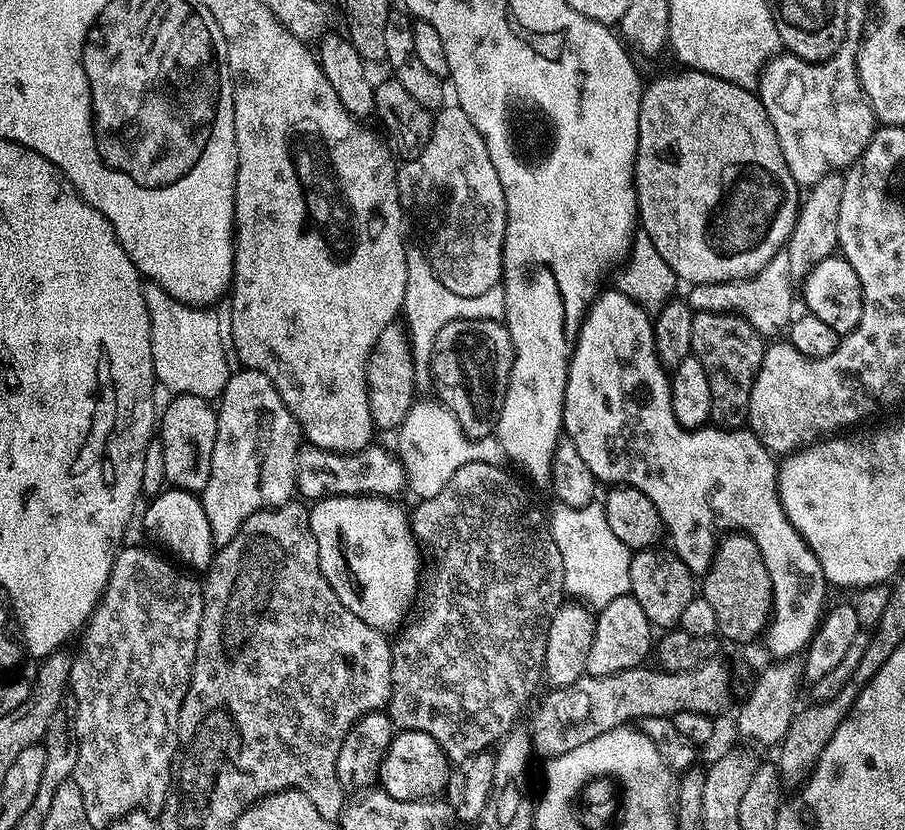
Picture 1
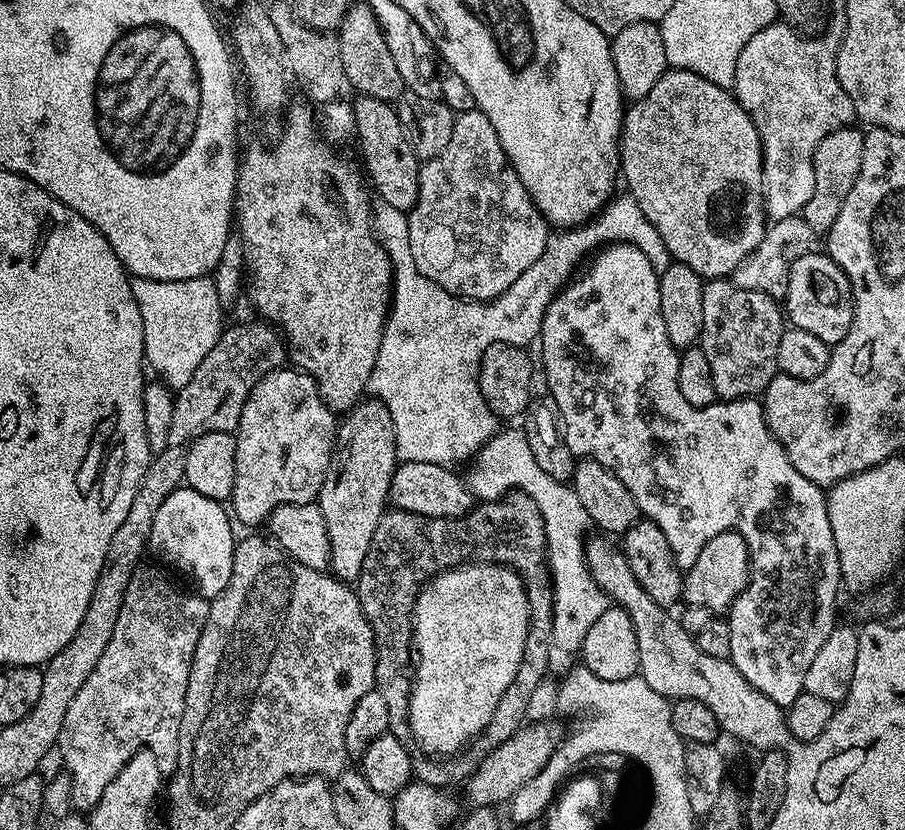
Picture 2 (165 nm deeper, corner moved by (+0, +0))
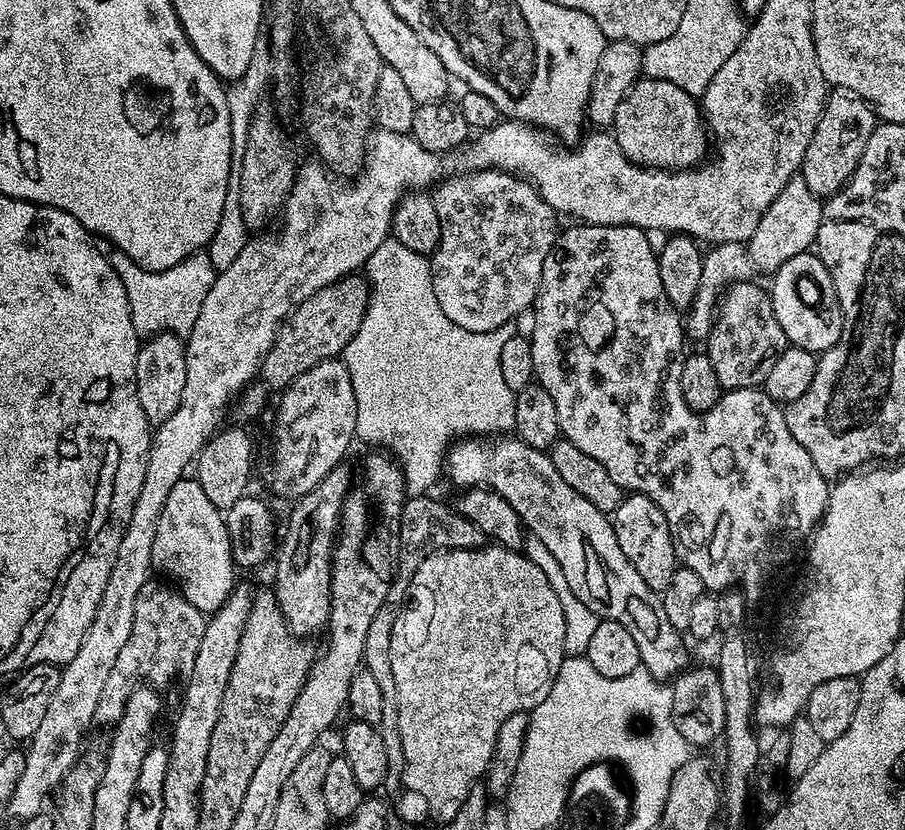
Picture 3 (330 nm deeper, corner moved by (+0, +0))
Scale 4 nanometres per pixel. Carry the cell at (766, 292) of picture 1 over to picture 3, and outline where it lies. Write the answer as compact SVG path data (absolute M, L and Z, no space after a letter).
M793 178L782 186L782 194L770 202L768 209L762 214L762 222L758 222L758 230L746 242L746 255L749 264L755 271L774 274L790 258L809 251L816 243L818 226L822 222L822 200L815 196L806 186L806 182L799 178Z

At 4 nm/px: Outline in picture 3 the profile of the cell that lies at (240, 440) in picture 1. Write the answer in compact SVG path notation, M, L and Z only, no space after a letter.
M343 359L323 360L318 362L318 366L306 370L306 374L294 378L294 382L283 389L279 396L280 405L276 408L276 425L272 428L272 488L280 496L299 498L306 495L310 490L314 490L320 485L322 478L326 478L326 474L330 474L330 470L334 470L341 464L345 459L344 455L348 452L348 447L354 444L356 440L356 403L354 402L354 386L350 382L350 370L346 370Z

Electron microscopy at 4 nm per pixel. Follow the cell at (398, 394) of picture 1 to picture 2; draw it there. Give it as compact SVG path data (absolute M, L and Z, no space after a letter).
M361 399L339 421L332 461L318 497L324 529L328 532L330 572L337 580L355 582L360 576L366 550L370 550L370 538L374 538L374 530L378 530L378 522L389 503L388 491L397 463L390 410L378 399Z

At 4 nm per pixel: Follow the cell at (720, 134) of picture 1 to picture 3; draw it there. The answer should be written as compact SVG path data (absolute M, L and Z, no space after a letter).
M637 80L630 94L618 102L618 114L614 114L610 131L622 154L630 158L632 164L640 164L643 168L695 168L710 152L710 133L697 97L665 80Z

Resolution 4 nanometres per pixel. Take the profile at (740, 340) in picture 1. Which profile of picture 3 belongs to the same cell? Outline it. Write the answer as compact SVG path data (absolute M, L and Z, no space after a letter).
M751 279L738 280L723 293L714 313L712 329L708 332L706 351L714 371L718 373L718 382L726 390L734 388L760 388L766 374L770 374L774 362L778 362L778 354L789 347L786 334L782 334L782 326L778 326L778 317L774 314L772 298L767 287L759 288Z

